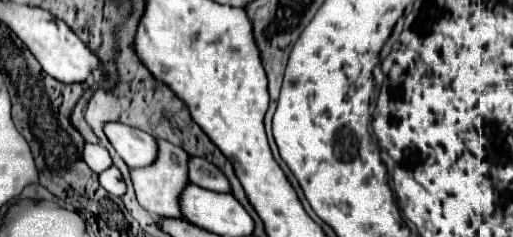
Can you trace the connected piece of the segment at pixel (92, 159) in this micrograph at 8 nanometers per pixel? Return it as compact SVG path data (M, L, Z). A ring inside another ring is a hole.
M85 144L83 160L85 160L87 166L89 166L93 172L97 172L97 174L101 174L101 170L107 170L109 164L113 164L109 152L107 152L105 146L101 146L101 144Z

